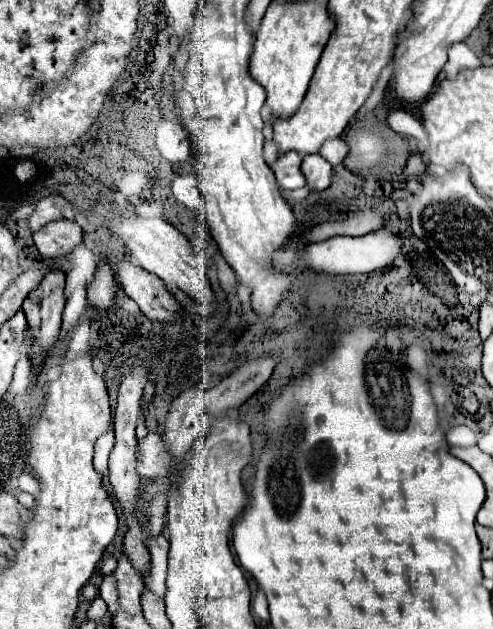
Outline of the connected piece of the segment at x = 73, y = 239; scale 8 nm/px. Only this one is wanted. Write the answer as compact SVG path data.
M59 219L55 223L45 225L41 231L33 235L37 251L43 257L65 257L69 255L83 239L83 231L77 223Z

